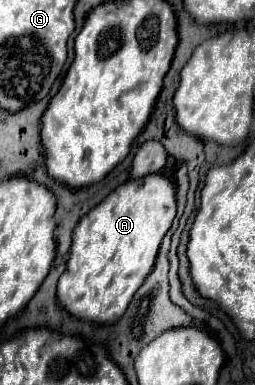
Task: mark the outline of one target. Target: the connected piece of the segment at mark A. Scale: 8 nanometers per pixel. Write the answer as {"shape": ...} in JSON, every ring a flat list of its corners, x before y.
{"shape":[[162,174,128,180,92,208,74,228,66,270,58,280,60,306,84,322,114,324,150,274,160,242,176,216,176,190]]}

